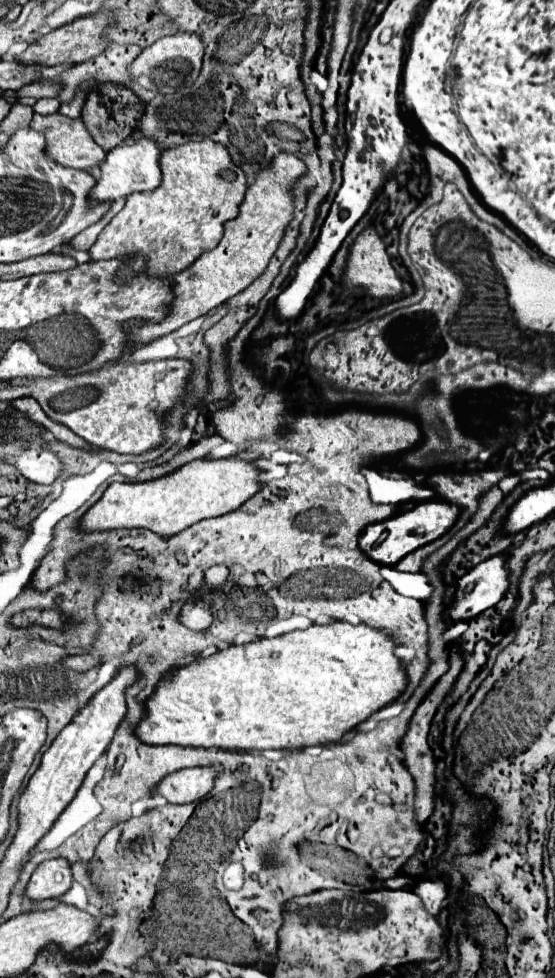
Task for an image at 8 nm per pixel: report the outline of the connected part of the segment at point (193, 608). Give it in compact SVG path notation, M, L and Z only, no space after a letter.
M198 600L196 604L194 604L194 602L188 602L188 604L182 606L180 620L182 620L182 624L188 626L190 630L204 630L204 628L208 628L210 622L212 622L210 606L204 604L202 600Z

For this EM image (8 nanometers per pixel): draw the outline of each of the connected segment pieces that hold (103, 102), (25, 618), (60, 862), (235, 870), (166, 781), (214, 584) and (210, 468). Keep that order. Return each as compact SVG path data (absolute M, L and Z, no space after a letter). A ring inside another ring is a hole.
M102 84L94 88L92 94L88 94L88 100L82 108L82 118L94 142L102 146L106 152L110 152L112 148L116 148L120 142L124 142L132 134L142 112L144 112L144 104L128 88L118 86L118 84Z
M28 610L28 612L22 612L22 614L16 614L12 618L12 624L14 626L28 626L32 622L40 622L40 618L36 618L36 614L60 614L56 610L44 610L44 612L38 612L38 610Z
M66 858L44 860L32 874L26 894L32 900L60 898L72 886L72 870Z
M232 862L232 864L226 868L226 872L224 872L224 886L236 890L238 886L242 886L242 880L244 880L242 876L244 876L244 874L242 874L242 866L240 866L238 862Z
M182 768L178 772L172 772L162 778L156 788L152 788L152 794L164 796L172 804L188 804L188 802L200 802L214 786L214 776L220 768Z
M212 566L206 570L206 588L204 590L216 590L218 586L224 584L228 576L228 568L226 566Z
M238 458L220 460L194 460L178 470L144 482L120 482L110 484L102 498L78 520L78 532L96 530L120 530L120 528L148 528L158 536L170 538L188 526L228 514L244 504L244 498L254 496L260 490L260 470Z

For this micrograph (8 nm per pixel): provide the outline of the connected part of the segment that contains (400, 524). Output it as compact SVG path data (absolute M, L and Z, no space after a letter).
M442 500L420 502L420 504L414 504L410 510L398 512L384 522L366 526L366 530L360 532L358 546L374 562L392 566L400 558L404 558L408 552L412 552L418 546L424 546L424 544L436 540L438 536L442 536L454 524L456 518L458 518L458 508L454 504L448 504L448 502L442 502Z

